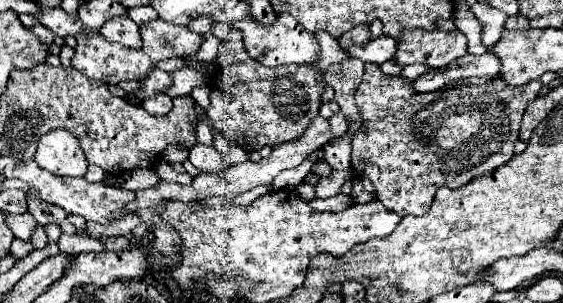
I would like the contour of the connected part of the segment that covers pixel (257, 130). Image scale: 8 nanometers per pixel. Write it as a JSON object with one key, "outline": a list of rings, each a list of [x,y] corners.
{"outline":[[[214,22],[212,32],[222,38],[222,46],[216,58],[222,76],[212,88],[212,104],[206,110],[212,126],[246,152],[260,150],[262,146],[274,148],[300,138],[312,118],[318,116],[318,108],[322,104],[320,90],[326,88],[322,74],[312,66],[302,64],[266,68],[248,56],[238,28],[224,22]]]}

